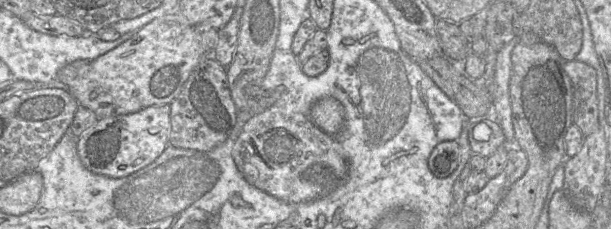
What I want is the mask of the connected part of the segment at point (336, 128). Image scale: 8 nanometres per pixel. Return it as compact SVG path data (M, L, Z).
M324 97L312 105L309 118L322 131L336 137L344 126L344 107L337 99Z

